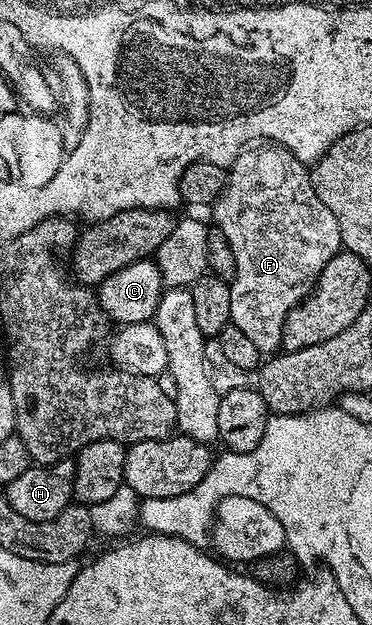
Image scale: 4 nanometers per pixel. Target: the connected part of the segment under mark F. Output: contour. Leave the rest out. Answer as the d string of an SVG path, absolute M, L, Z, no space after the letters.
M255 143L240 151L237 159L232 161L227 169L227 182L221 191L221 195L215 200L213 212L215 212L215 221L219 224L216 225L218 232L222 233L224 239L227 240L235 260L235 277L229 282L231 286L229 291L230 324L241 327L241 331L252 340L253 344L259 349L260 354L274 354L283 342L283 324L288 311L299 306L300 302L310 294L325 267L325 263L341 251L343 240L341 239L341 231L337 227L337 219L333 219L333 211L329 211L329 207L325 207L325 203L321 203L321 199L317 199L317 191L311 182L308 166L297 160L284 145L274 143Z

